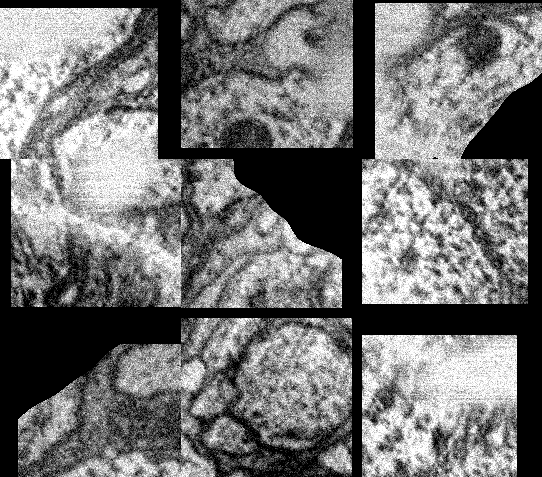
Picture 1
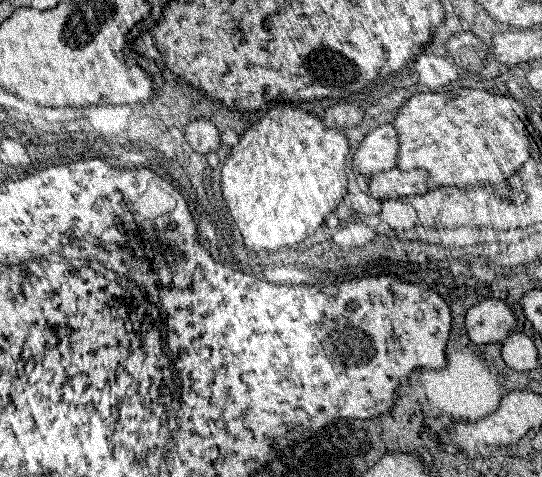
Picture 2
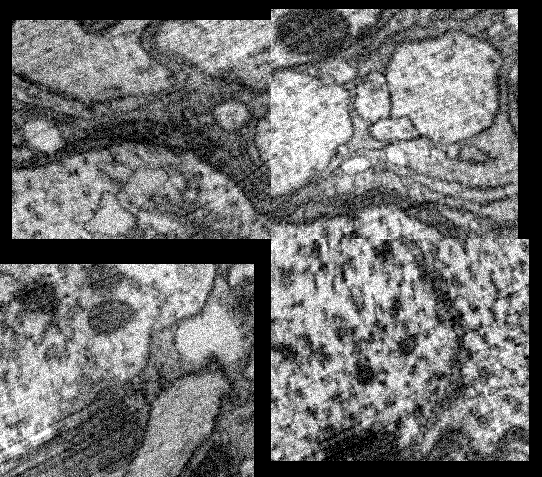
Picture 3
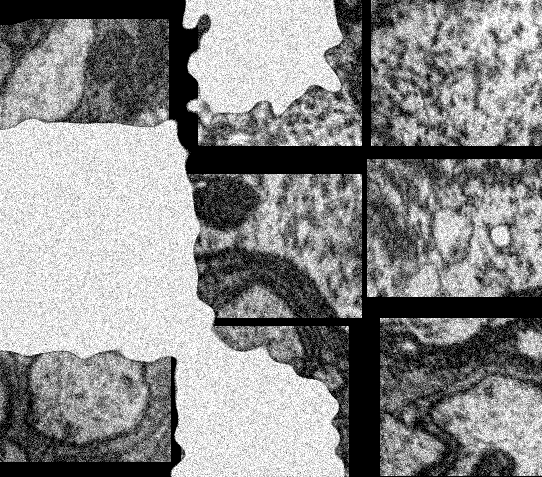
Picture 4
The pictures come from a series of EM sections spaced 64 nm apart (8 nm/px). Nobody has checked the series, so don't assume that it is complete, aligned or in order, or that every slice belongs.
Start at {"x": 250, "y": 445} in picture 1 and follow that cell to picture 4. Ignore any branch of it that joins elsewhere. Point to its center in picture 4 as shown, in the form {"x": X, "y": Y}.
{"x": 162, "y": 372}

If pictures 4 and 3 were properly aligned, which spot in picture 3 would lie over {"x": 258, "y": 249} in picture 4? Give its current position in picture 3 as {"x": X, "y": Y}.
{"x": 275, "y": 226}

